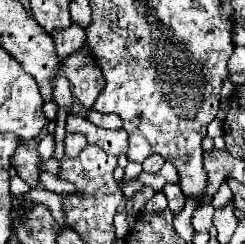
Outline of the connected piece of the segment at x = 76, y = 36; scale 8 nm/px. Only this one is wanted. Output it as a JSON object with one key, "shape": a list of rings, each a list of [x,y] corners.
{"shape":[[[72,22],[68,28],[64,30],[54,30],[52,32],[52,38],[54,38],[54,44],[56,44],[56,52],[60,54],[60,58],[72,54],[74,50],[78,50],[84,42],[86,42],[86,34],[84,34],[84,28],[76,22]]]}

